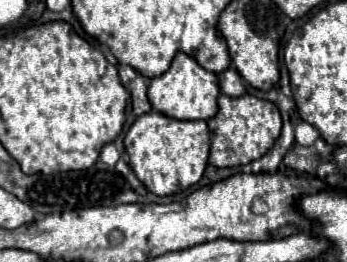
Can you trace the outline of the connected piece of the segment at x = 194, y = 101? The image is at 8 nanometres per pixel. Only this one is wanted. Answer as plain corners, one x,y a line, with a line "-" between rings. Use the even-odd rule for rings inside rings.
177,52
169,70
151,80
147,90
151,106
175,120
209,120
217,114
217,98
221,90
217,84
217,76
197,64
195,58
187,56
185,52

